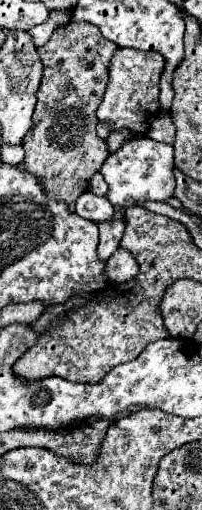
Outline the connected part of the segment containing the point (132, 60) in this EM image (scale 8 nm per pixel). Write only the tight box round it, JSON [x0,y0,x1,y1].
[97,48,163,138]

